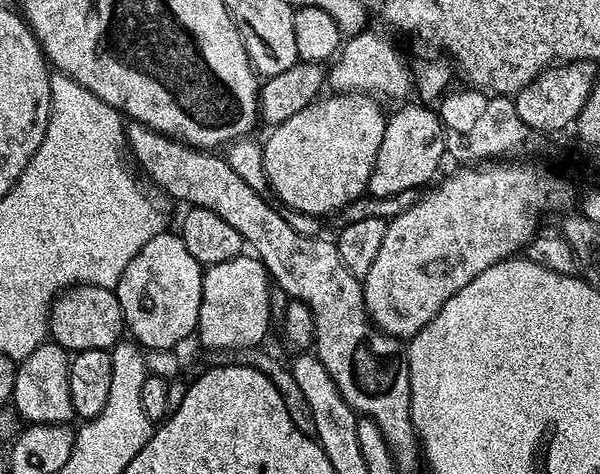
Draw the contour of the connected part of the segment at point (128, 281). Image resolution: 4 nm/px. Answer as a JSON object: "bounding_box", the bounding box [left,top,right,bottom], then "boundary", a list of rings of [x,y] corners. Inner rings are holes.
{"bounding_box":[116,232,204,351],"boundary":[[[160,232],[140,247],[136,259],[124,269],[116,288],[125,328],[146,351],[174,349],[198,328],[204,267],[188,255],[181,236],[170,232]]]}

